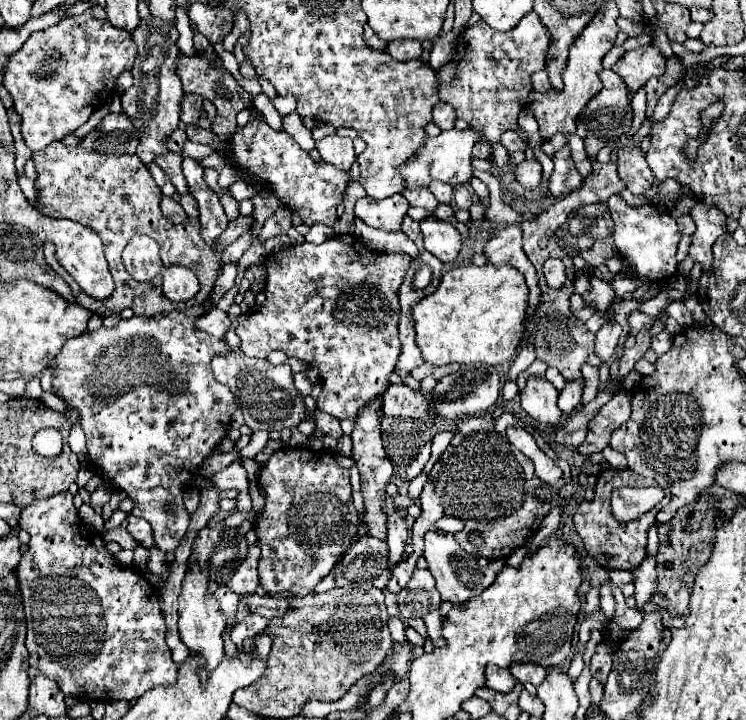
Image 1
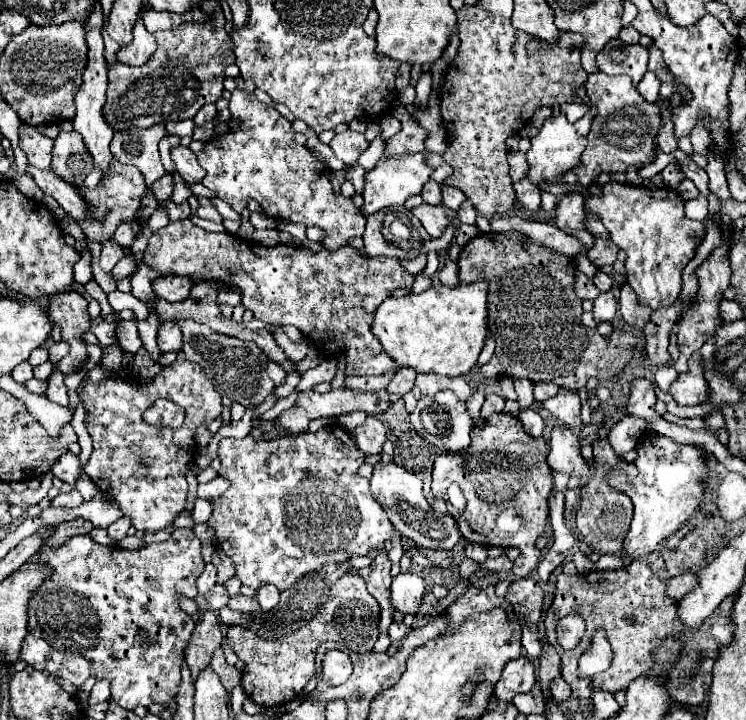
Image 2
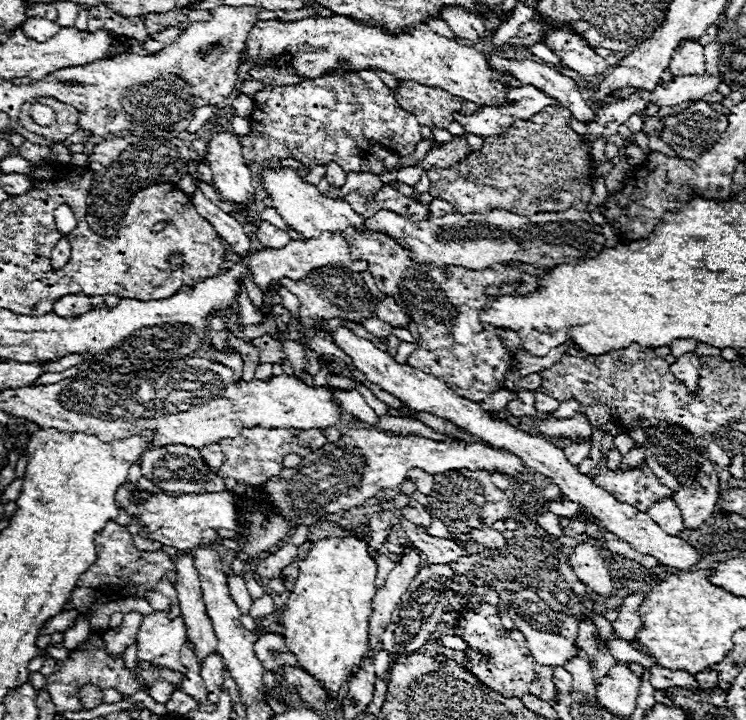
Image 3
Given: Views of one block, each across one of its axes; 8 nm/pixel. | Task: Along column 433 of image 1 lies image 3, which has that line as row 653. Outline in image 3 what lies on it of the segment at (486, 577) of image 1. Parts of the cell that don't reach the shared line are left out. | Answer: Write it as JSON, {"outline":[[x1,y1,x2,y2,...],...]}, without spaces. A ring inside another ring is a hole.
{"outline":[[522,588,518,592,512,592,508,614,514,620,514,628,524,634,526,644,528,644,528,650,532,652,532,656,534,656,536,662,556,668,556,666,564,666,568,662,568,658,576,656,574,640,578,636,578,618,576,616,564,616,560,612,550,610,536,596,534,590]]}

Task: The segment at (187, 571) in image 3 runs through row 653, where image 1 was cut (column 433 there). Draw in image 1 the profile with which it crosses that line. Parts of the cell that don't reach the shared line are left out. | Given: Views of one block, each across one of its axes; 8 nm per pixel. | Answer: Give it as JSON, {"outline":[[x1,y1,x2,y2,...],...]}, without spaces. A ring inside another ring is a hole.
{"outline":[[420,188,420,190,404,190,402,192,404,198,410,202,410,206,420,206,424,208,428,214,432,214,438,206,438,202,434,200,432,192,428,188]]}

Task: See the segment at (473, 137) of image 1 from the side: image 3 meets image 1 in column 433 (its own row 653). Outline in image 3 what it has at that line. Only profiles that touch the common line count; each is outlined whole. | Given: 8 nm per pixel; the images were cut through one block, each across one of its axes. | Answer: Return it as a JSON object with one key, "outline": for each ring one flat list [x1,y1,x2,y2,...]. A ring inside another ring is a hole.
{"outline":[[152,612,144,616,138,630,138,660,148,660,156,666,184,672,180,650,186,642,184,620,172,618,168,612]]}

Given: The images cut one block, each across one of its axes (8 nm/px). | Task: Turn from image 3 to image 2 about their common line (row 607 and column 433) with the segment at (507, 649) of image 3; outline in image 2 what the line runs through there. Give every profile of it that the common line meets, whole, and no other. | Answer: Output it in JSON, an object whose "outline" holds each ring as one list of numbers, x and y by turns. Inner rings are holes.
{"outline":[[490,416,484,420,484,426,476,426,472,430,472,444,460,454,444,454,434,462,434,480,432,494,436,498,446,498,446,486,450,482,458,482,468,500,464,514,448,506,448,514,458,522,462,536,468,542,484,544,484,546,502,546,502,548,518,548,521,555,518,563,514,563,512,573,517,578,528,578,540,560,542,552,536,548,536,540,544,534,548,520,548,496,552,492,552,470,546,464,548,446,544,438,532,438,524,432,522,422,516,416],[458,464,468,470,468,482,458,480],[506,508,512,508,518,516,518,524,512,526,512,532,498,528,496,518]]}

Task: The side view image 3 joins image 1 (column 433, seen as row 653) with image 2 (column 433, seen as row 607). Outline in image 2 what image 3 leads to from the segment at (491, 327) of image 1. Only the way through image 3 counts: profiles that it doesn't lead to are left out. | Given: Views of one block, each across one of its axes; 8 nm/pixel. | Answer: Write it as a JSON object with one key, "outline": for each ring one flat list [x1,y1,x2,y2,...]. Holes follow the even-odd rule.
{"outline":[[474,282,466,286,446,288,442,284,434,284,422,294,406,294,402,298,386,298,378,310,374,312,372,332,382,342,388,356,398,364,406,368,414,368,420,374,436,372,442,376,462,376,472,366,476,366,478,356,484,346,486,338,486,294,488,294,488,282]]}

